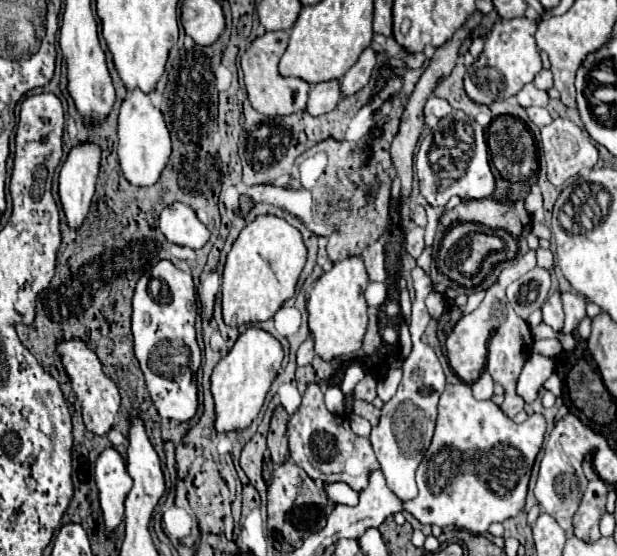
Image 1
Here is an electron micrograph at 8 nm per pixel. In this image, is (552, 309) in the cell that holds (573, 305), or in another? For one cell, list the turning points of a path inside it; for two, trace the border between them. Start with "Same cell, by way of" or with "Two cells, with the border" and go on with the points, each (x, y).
Two cells, with the border (561, 292), (563, 308), (565, 311), (565, 321), (563, 322), (563, 327), (561, 331)

